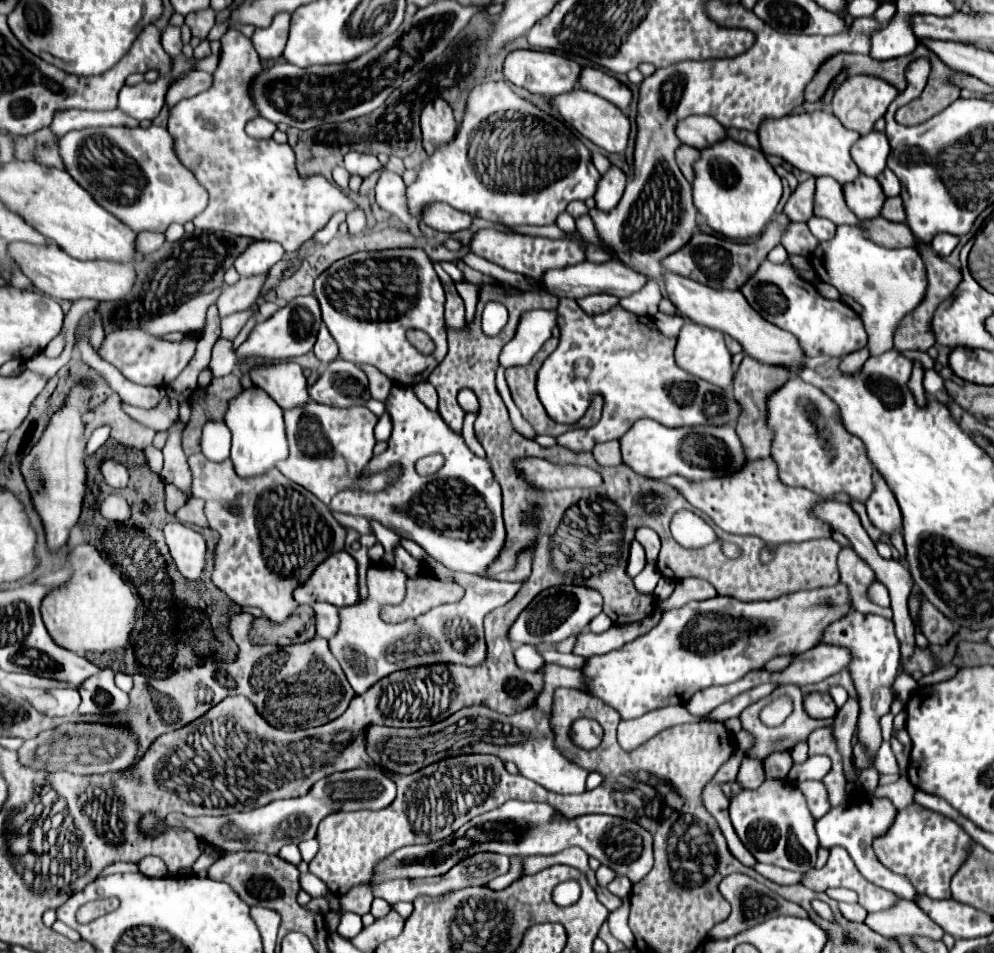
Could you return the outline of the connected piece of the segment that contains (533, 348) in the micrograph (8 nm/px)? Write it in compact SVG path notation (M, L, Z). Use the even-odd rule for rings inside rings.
M528 311L520 317L520 325L510 343L500 353L502 367L528 365L540 347L550 339L550 331L556 325L556 311Z

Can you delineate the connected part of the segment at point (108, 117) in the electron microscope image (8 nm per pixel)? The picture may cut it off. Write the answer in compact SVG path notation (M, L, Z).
M70 109L70 111L62 111L54 117L52 133L56 135L56 139L60 139L64 133L68 133L72 129L124 125L124 121L126 121L126 127L140 125L136 119L128 117L120 109L112 109L112 111L78 111L78 109Z

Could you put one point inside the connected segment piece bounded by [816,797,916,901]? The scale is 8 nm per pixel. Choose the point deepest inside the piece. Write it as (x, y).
(853, 826)

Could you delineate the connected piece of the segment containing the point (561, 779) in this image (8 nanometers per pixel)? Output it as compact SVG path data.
M544 663L538 669L544 677L542 691L538 693L532 707L514 713L514 715L500 715L484 705L478 707L464 707L450 715L448 719L434 723L430 727L420 729L396 729L396 727L380 727L380 725L368 725L366 731L366 749L370 759L390 773L414 773L422 767L442 761L446 757L456 755L472 755L472 753L484 753L484 755L496 755L504 763L512 761L520 775L536 781L548 791L570 795L570 793L584 793L586 791L586 777L588 771L580 765L568 761L558 749L554 749L554 737L550 731L550 711L552 711L552 693L556 687L574 687L584 689L582 672L578 669L568 669L554 663Z

